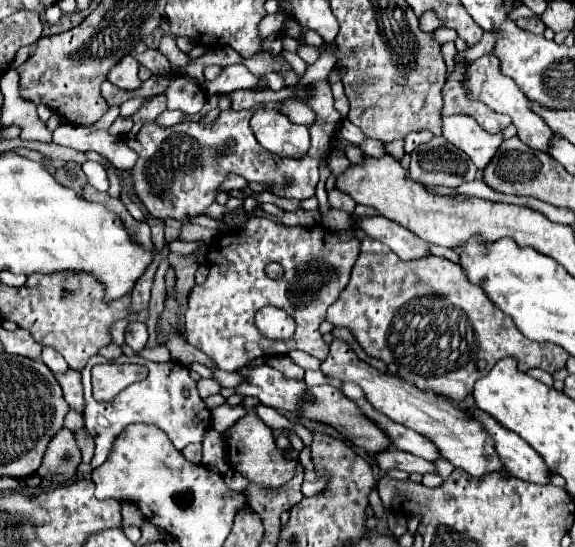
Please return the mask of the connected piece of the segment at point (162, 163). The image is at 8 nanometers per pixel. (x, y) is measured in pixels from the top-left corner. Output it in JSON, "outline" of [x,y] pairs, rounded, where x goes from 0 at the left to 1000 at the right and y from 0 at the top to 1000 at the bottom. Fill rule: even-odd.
{"outline":[[[297,137],[297,152],[290,155],[290,163],[277,174],[261,177],[259,185],[245,196],[245,203],[235,207],[235,214],[231,214],[235,229],[231,229],[228,243],[214,254],[242,283],[242,291],[231,305],[231,316],[228,316],[228,331],[238,349],[238,360],[245,364],[245,371],[256,378],[256,386],[266,397],[277,397],[277,400],[301,397],[301,400],[315,400],[315,404],[325,404],[329,393],[350,393],[374,367],[377,342],[391,331],[391,324],[398,316],[412,316],[412,320],[426,324],[430,331],[461,335],[471,342],[471,353],[478,353],[482,360],[499,360],[499,364],[544,360],[551,331],[555,331],[555,298],[558,298],[562,280],[569,276],[572,261],[579,258],[579,247],[586,243],[583,236],[590,232],[590,221],[593,221],[590,203],[579,196],[579,174],[576,174],[572,152],[555,148],[544,155],[548,155],[548,177],[541,177],[541,185],[534,185],[534,192],[551,207],[555,225],[537,232],[541,272],[537,272],[534,287],[527,287],[527,291],[496,291],[496,287],[464,280],[464,272],[457,272],[447,261],[443,247],[437,243],[433,218],[447,196],[430,199],[430,203],[395,199],[370,225],[346,229],[346,236],[353,236],[353,243],[346,243],[346,258],[367,258],[367,261],[339,261],[339,258],[332,258],[332,250],[297,250],[297,232],[290,232],[290,236],[273,232],[270,214],[289,197],[343,207],[343,203],[350,203],[350,196],[360,185],[357,170],[350,166],[350,159],[343,152],[322,144],[318,137]],[[409,243],[416,243],[416,280],[402,280],[402,272],[412,269]],[[496,324],[510,327],[503,342],[492,338]]]}

